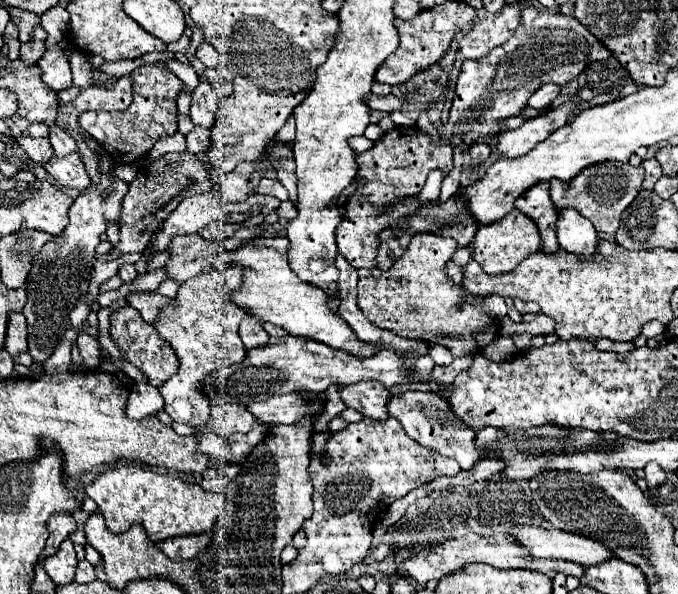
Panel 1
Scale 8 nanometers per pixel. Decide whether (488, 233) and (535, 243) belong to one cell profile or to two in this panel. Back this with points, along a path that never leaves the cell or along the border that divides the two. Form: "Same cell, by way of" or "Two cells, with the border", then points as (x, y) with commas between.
Same cell, by way of (511, 239)

